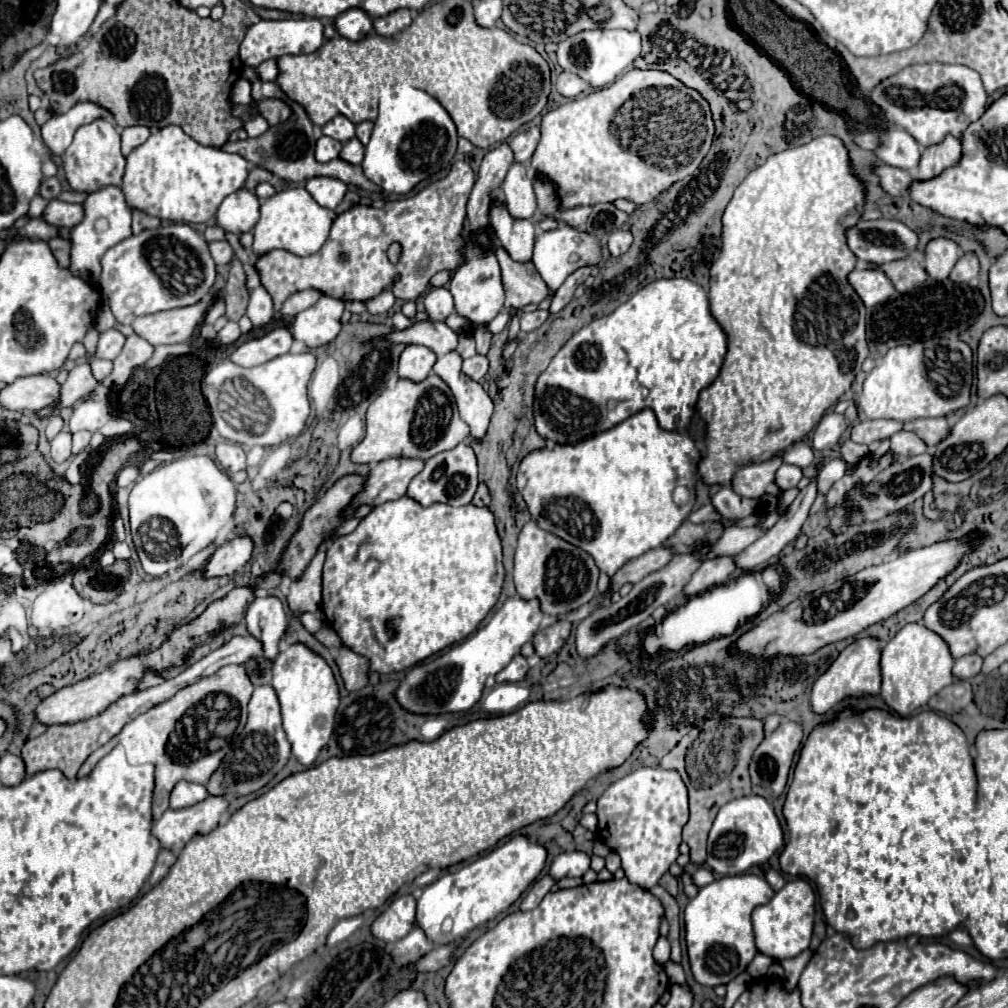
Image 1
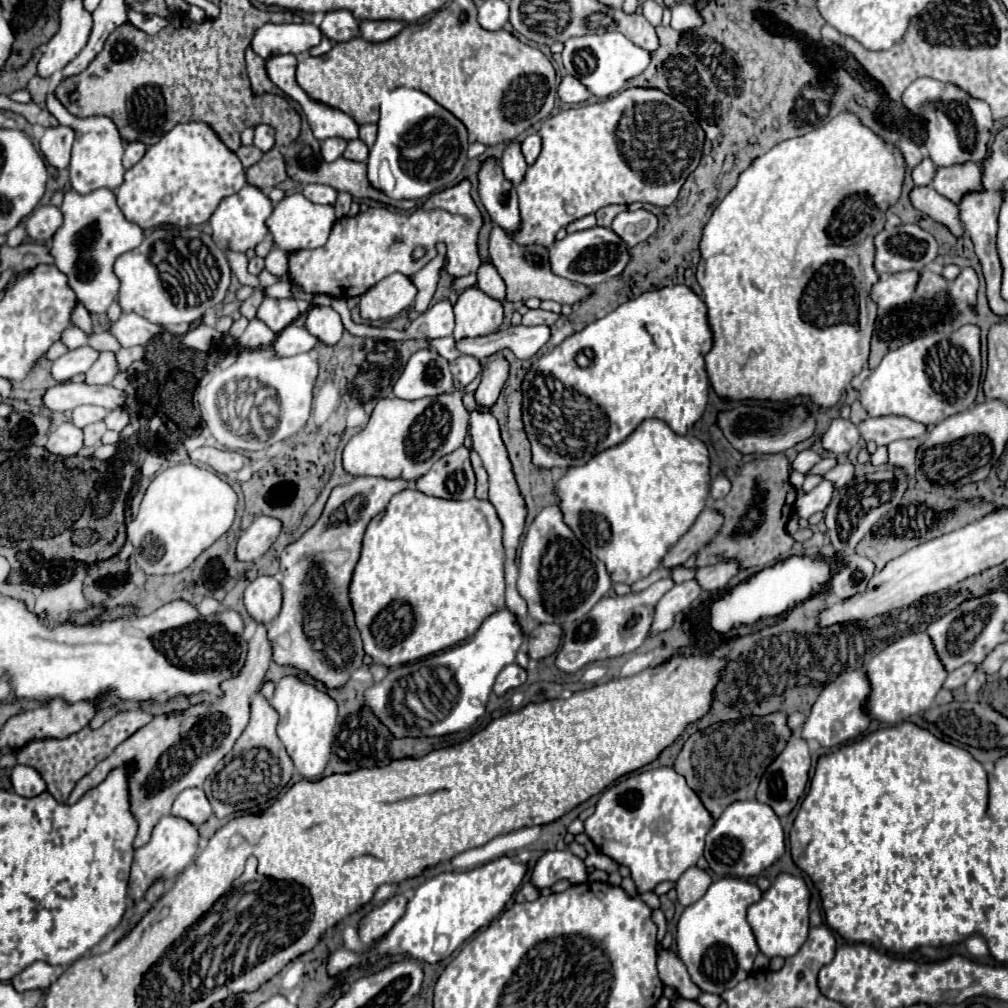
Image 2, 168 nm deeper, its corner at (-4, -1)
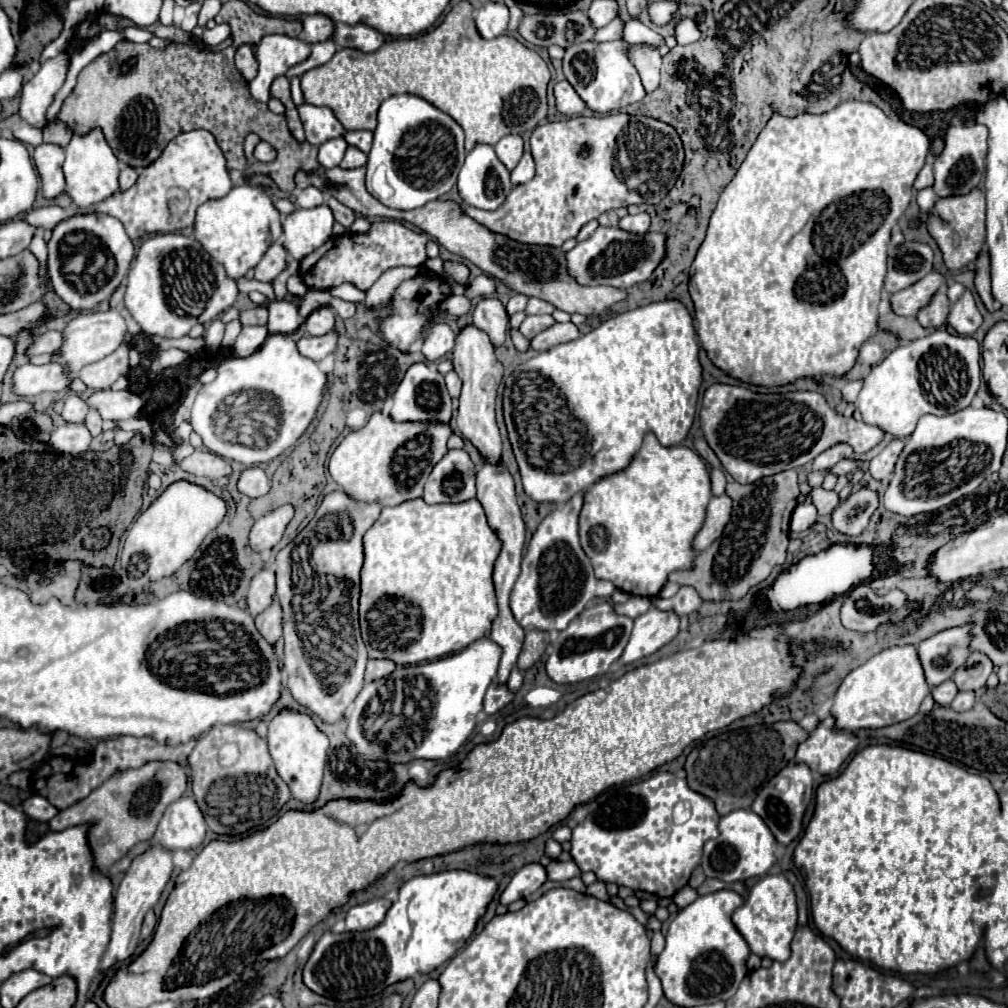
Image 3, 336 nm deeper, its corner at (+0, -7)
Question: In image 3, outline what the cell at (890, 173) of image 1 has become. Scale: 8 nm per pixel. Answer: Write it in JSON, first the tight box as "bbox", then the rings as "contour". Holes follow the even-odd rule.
{"bbox":[925,189,985,269],"contour":[[[973,189],[967,195],[939,197],[935,203],[935,213],[929,213],[925,221],[927,221],[927,231],[943,251],[945,265],[949,269],[965,267],[979,255],[981,243],[985,239],[985,193],[981,189]]]}

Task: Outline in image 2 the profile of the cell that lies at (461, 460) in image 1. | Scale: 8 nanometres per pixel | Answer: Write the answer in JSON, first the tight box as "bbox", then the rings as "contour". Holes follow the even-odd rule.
{"bbox":[415,447,475,499],"contour":[[[459,447],[441,457],[415,487],[425,495],[441,499],[471,499],[475,495],[475,473],[469,461],[469,449]]]}

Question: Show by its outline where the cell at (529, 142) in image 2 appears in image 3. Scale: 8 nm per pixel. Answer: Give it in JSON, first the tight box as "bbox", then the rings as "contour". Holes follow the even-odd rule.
{"bbox":[511,151,535,185],"contour":[[[525,151],[523,157],[521,157],[521,161],[519,161],[519,165],[517,165],[517,167],[513,169],[513,173],[511,173],[511,183],[513,183],[513,185],[525,183],[525,181],[529,181],[533,175],[535,175],[535,161],[533,161],[531,151]]]}

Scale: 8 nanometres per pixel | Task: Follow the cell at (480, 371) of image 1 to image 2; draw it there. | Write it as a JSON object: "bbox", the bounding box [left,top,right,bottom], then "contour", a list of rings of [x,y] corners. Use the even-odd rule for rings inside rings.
{"bbox":[451,355,479,385],"contour":[[[461,355],[459,359],[451,361],[451,373],[453,377],[461,383],[461,385],[467,385],[471,383],[477,375],[479,375],[479,361],[471,355]]]}

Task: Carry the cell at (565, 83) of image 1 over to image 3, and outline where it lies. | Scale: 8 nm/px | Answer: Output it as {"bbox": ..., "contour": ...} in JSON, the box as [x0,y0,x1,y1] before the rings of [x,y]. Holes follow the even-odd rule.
{"bbox":[555,81,587,117],"contour":[[[559,81],[555,85],[555,99],[557,99],[557,109],[569,117],[579,115],[587,107],[585,101],[577,95],[577,91],[569,85],[569,81]]]}

